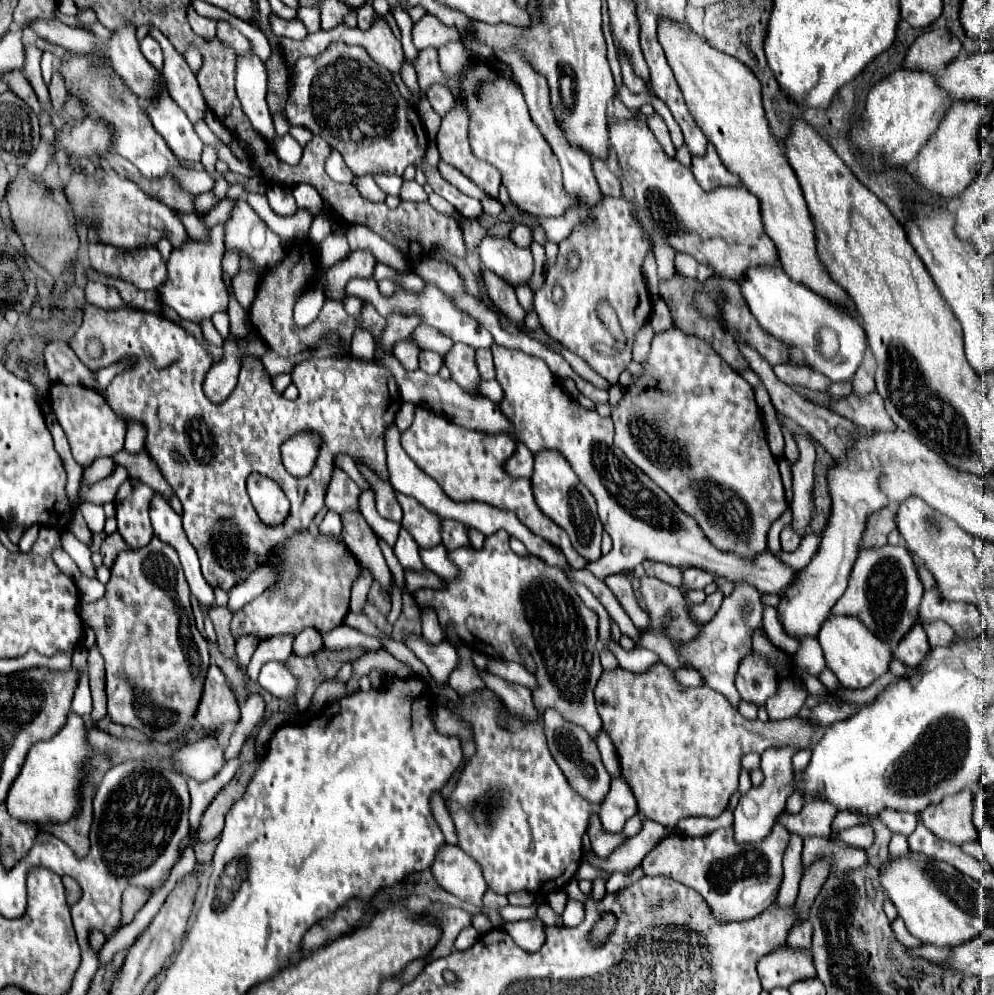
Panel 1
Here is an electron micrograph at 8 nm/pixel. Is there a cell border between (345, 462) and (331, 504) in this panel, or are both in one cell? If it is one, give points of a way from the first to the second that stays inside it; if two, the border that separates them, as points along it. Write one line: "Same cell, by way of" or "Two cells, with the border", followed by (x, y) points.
Two cells, with the border (337, 467), (344, 470), (356, 482), (361, 492)

